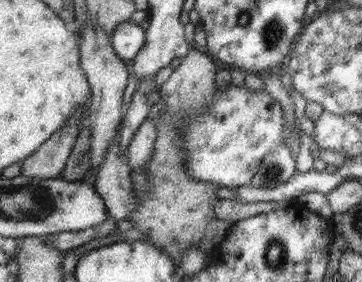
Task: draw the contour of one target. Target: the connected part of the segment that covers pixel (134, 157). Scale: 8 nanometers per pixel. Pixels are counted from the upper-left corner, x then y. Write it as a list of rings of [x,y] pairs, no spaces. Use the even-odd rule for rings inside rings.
[[[146,120],[143,126],[134,134],[130,146],[128,146],[127,162],[131,170],[142,170],[152,159],[155,142],[157,140],[157,128],[151,121]]]

